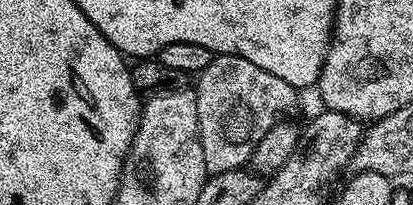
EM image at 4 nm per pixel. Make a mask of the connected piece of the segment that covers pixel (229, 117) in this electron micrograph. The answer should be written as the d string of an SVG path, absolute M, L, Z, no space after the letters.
M217 55L209 66L200 71L193 90L197 101L197 121L201 149L205 153L205 165L211 175L238 171L250 160L255 151L255 143L269 133L274 123L295 103L296 88L291 87L281 77L257 69L253 61L236 55Z

